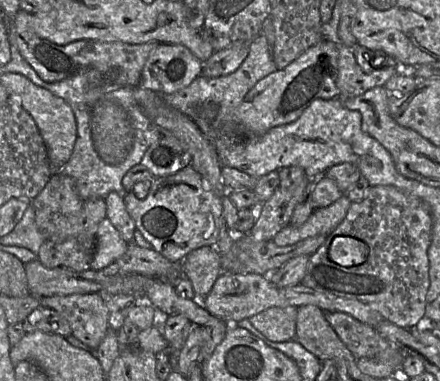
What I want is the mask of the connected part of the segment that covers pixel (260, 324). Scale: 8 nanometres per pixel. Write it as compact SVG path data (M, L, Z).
M294 306L270 307L248 319L252 325L272 342L296 339L298 308Z

